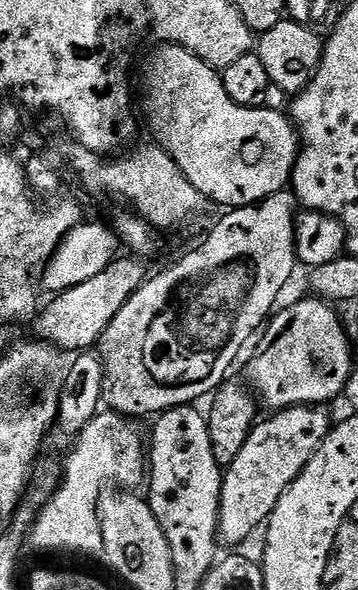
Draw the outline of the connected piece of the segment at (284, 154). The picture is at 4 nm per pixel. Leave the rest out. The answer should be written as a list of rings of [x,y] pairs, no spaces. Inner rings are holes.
[[[157,45],[150,53],[145,63],[145,107],[157,111],[156,142],[160,148],[174,159],[187,181],[191,181],[210,204],[225,207],[221,209],[253,207],[290,186],[299,150],[299,136],[292,118],[269,111],[268,106],[244,107],[231,101],[218,68],[208,67],[187,49]]]

